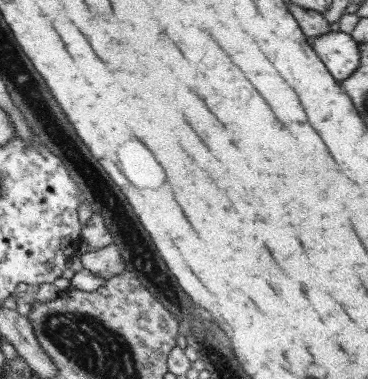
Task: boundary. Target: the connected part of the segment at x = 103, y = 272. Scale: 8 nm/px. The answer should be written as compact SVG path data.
M113 243L99 249L87 250L81 255L82 268L87 268L99 279L109 279L125 270L125 264L119 256L119 250Z

